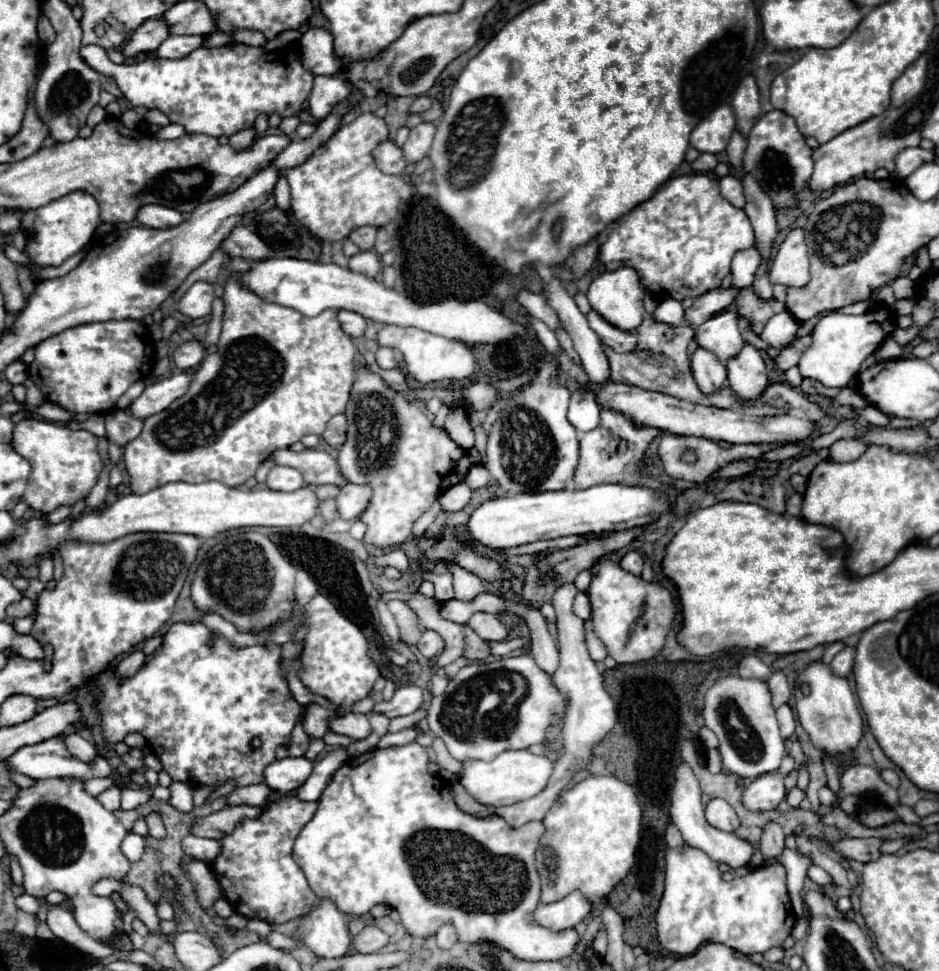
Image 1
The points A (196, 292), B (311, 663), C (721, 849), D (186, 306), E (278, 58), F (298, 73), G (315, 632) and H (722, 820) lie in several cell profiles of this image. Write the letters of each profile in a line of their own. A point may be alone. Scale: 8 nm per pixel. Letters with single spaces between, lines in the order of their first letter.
A D
B G
C
E F
H

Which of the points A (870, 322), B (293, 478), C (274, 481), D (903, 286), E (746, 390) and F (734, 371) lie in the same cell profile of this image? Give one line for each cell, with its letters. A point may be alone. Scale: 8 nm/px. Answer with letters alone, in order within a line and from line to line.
A
B C
D
E F

